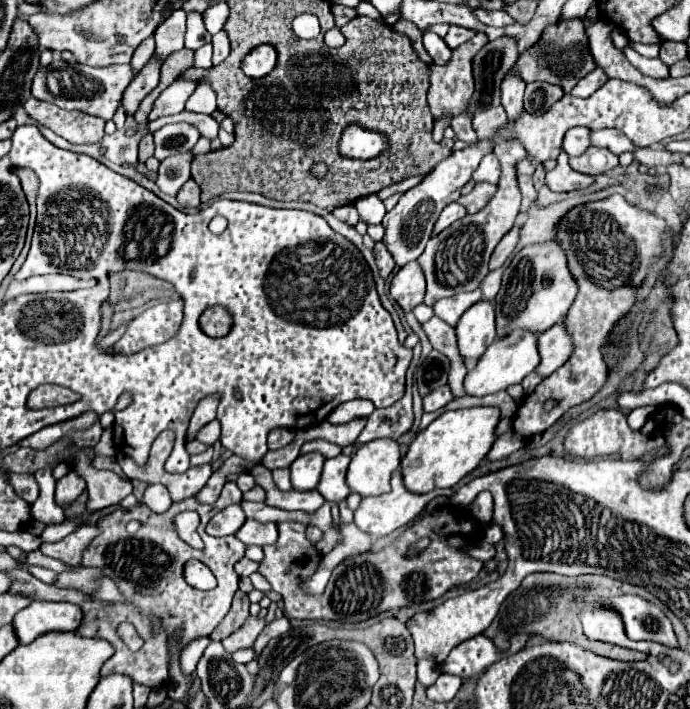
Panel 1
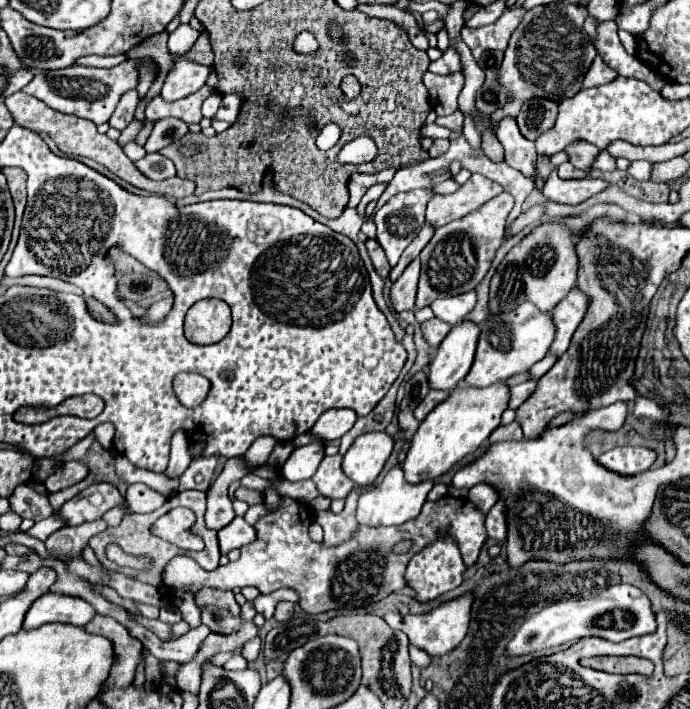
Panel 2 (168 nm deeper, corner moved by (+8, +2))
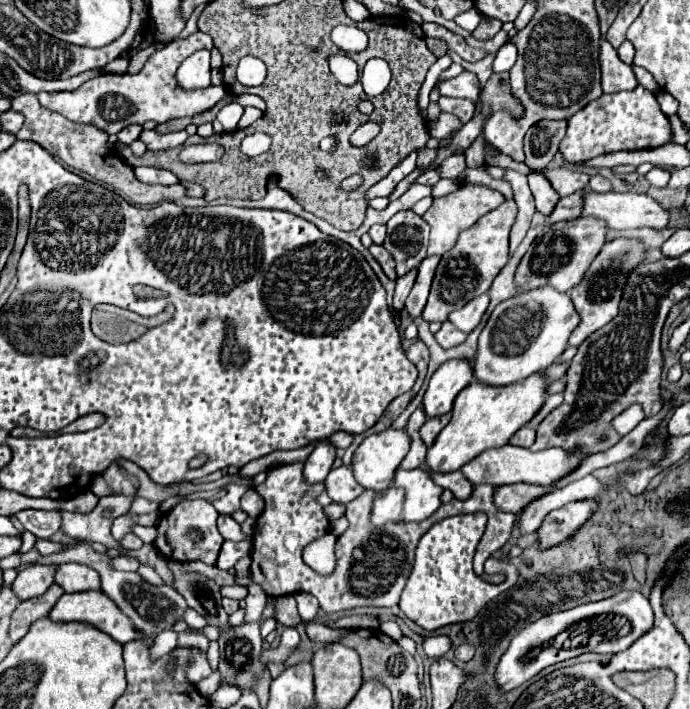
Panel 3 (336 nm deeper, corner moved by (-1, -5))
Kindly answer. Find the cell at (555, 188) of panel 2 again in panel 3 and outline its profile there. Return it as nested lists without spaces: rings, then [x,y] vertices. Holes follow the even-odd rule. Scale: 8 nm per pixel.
[[[587,190],[583,214],[605,220],[613,230],[663,230],[669,224],[669,212],[657,200],[635,192],[595,194]]]

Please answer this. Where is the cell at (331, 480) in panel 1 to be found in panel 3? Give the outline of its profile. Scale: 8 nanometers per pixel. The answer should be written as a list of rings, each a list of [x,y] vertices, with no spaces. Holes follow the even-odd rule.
[[[341,466],[329,472],[329,476],[325,478],[327,484],[327,494],[331,496],[333,502],[339,504],[349,504],[351,500],[355,500],[365,488],[353,478],[353,468],[351,466]]]

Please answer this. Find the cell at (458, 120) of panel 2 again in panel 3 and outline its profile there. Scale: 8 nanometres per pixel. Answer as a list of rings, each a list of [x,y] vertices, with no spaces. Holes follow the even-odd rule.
[[[441,112],[439,118],[435,120],[435,124],[429,128],[429,134],[433,138],[451,138],[451,134],[459,128],[461,128],[461,124],[459,124],[459,118],[455,114]]]

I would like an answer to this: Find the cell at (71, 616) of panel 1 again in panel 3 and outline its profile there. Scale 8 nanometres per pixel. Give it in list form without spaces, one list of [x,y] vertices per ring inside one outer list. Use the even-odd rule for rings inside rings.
[[[101,590],[63,594],[49,616],[57,622],[89,622],[95,628],[107,632],[119,644],[137,640],[133,622]]]

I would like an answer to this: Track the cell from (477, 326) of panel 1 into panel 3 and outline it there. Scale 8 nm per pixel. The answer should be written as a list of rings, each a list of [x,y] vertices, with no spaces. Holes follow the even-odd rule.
[[[449,360],[439,366],[439,370],[431,376],[427,392],[423,396],[423,412],[427,418],[437,418],[453,408],[455,396],[471,384],[473,368],[465,360]]]

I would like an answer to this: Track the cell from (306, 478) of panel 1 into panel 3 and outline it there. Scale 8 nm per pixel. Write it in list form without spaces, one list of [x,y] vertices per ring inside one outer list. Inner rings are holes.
[[[327,440],[317,442],[315,450],[305,460],[305,470],[303,470],[305,480],[309,484],[323,482],[325,476],[329,474],[331,466],[333,466],[333,460],[335,460],[335,446],[331,442],[327,442]]]

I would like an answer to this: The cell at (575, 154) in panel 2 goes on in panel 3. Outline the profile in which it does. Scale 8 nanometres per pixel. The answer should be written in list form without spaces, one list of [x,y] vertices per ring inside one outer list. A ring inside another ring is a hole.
[[[591,176],[591,182],[589,182],[589,188],[593,190],[593,192],[611,192],[613,188],[611,188],[611,182],[607,180],[607,178],[603,178],[603,176]]]

